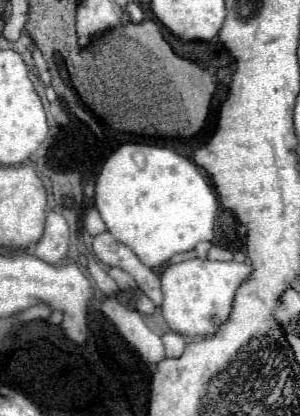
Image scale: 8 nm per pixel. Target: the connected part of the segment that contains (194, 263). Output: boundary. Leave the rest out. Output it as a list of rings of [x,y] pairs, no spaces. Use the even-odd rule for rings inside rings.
[[[211,247],[203,259],[199,259],[195,249],[191,251],[193,251],[193,257],[189,261],[169,265],[161,273],[161,283],[163,283],[161,313],[167,325],[171,327],[171,331],[187,337],[205,337],[205,335],[213,335],[215,329],[229,317],[233,295],[237,287],[249,277],[251,265],[247,265],[247,262],[239,263],[230,249],[233,259],[229,261],[211,259]]]

